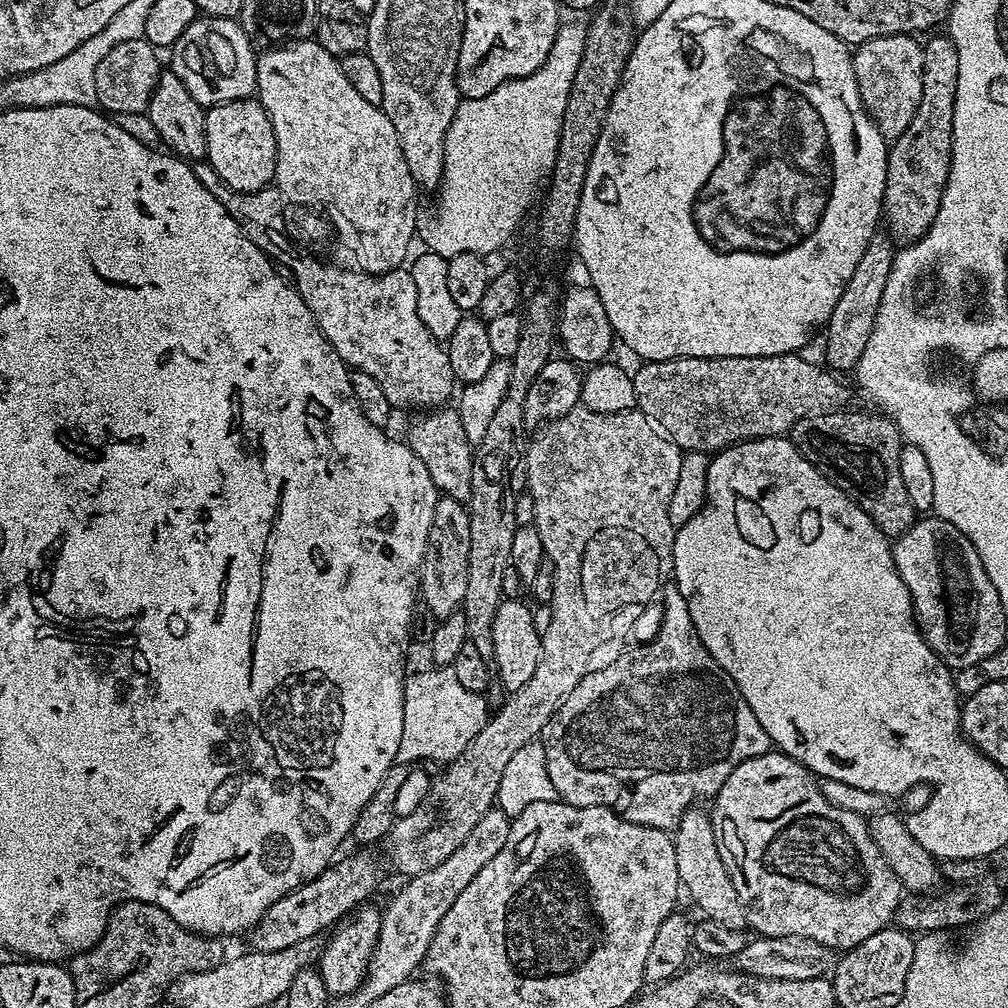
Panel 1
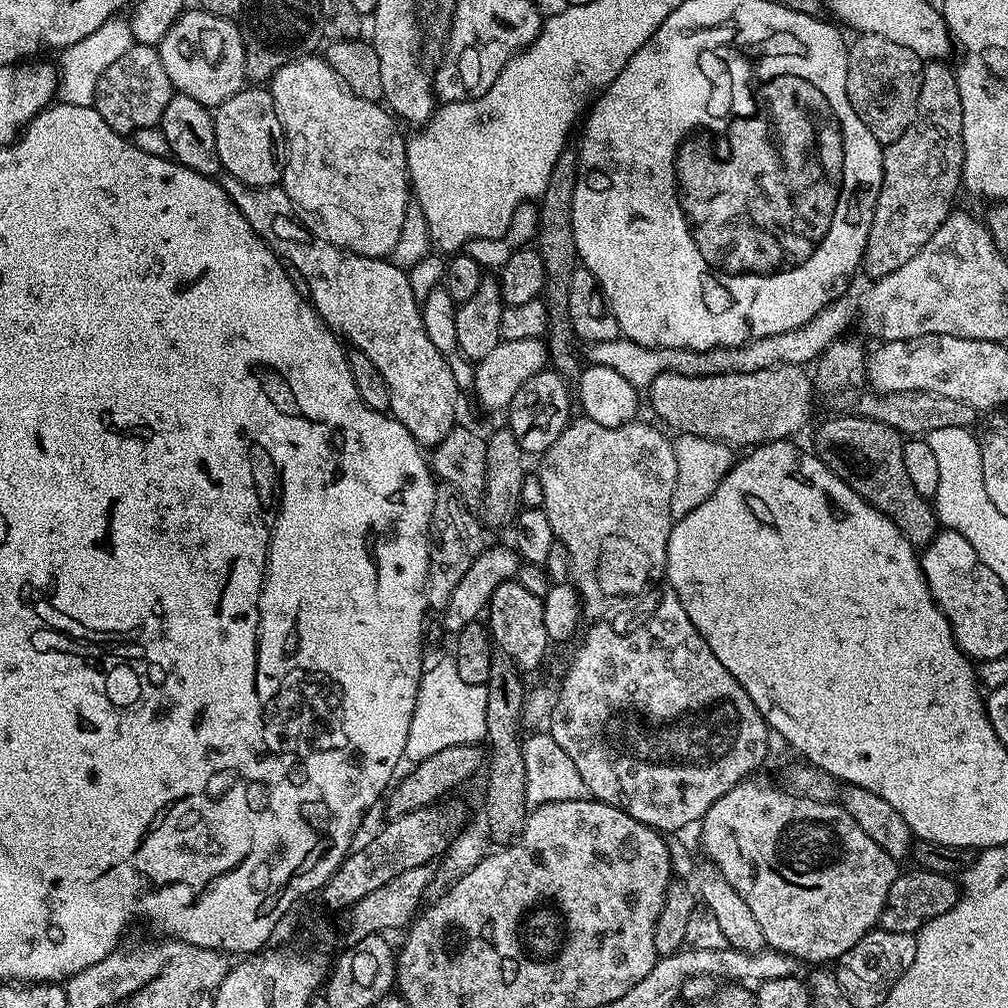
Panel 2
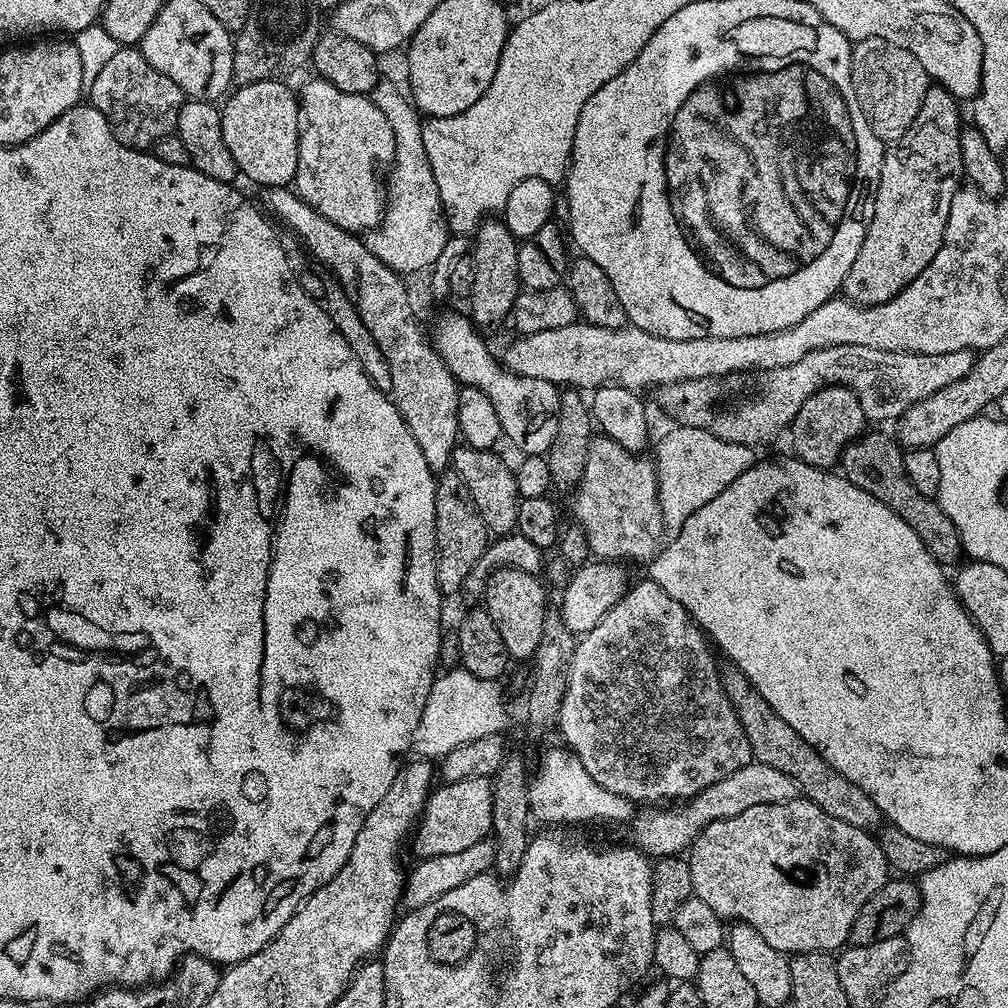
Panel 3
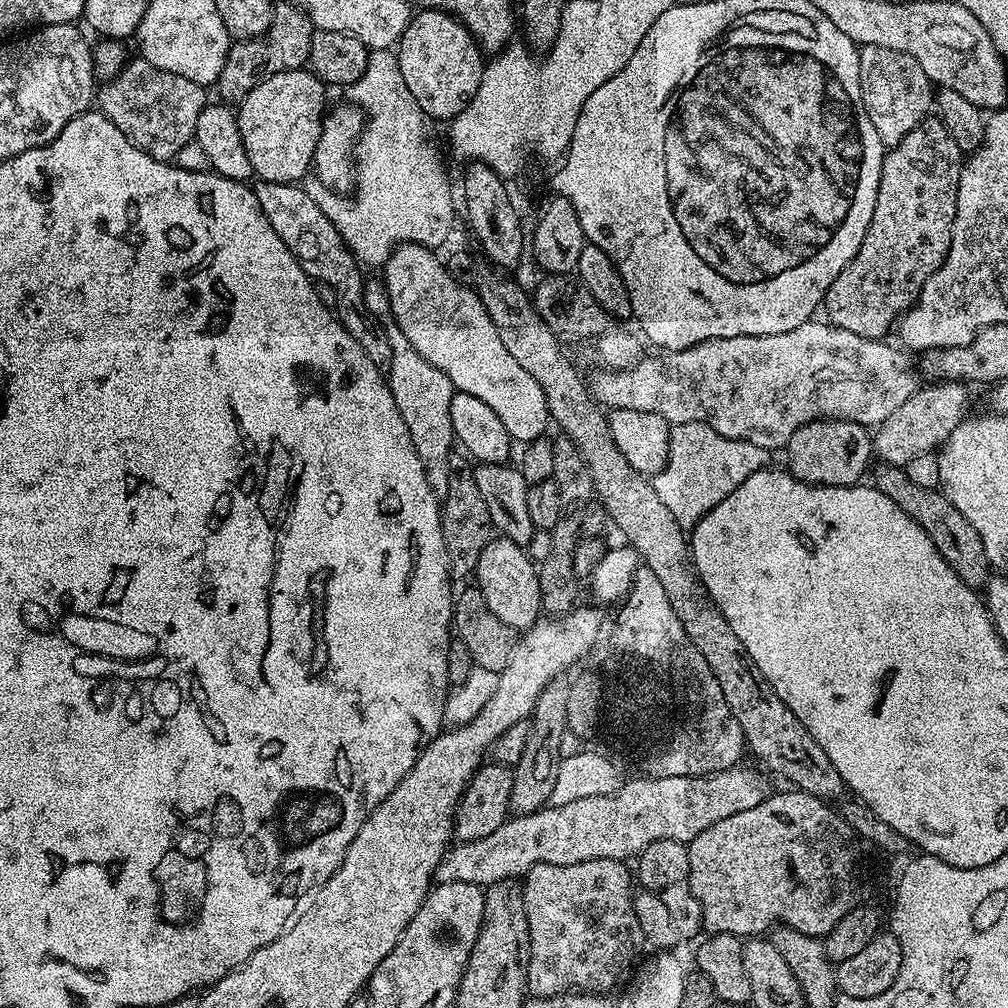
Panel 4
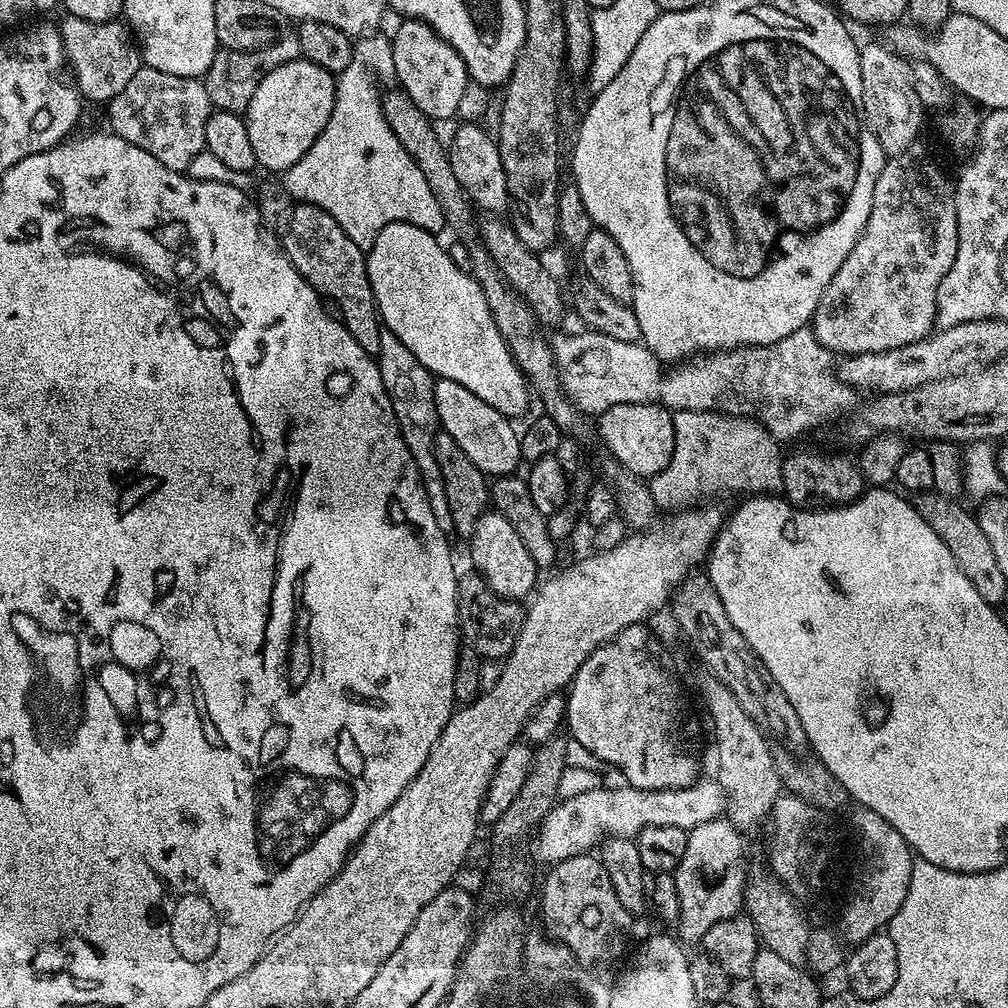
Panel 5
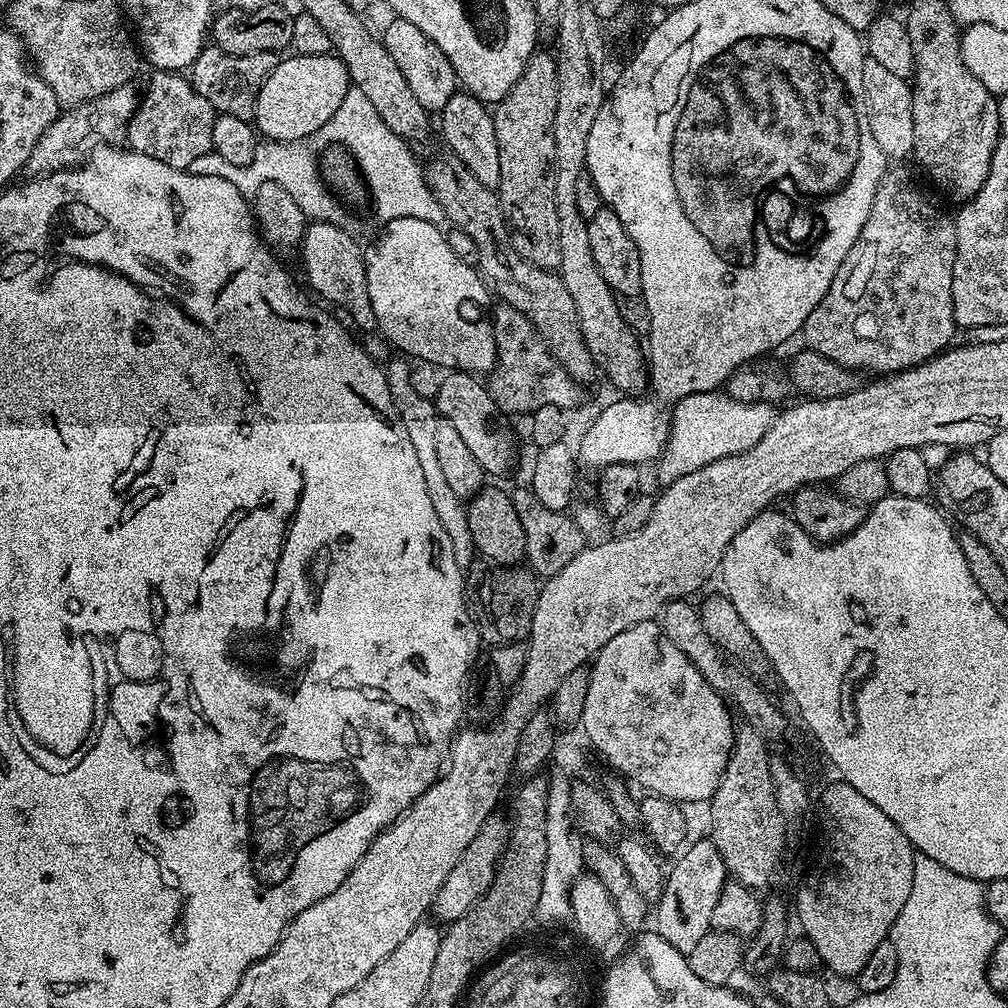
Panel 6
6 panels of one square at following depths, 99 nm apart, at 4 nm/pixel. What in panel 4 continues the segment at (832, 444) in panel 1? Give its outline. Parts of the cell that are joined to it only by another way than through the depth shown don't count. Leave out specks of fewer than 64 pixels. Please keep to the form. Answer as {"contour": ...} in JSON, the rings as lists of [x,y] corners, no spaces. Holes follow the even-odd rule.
{"contour":[[[881,463],[879,467],[874,487],[882,494],[886,494],[890,502],[894,502],[894,506],[906,510],[906,514],[910,514],[910,518],[914,518],[914,522],[918,522],[922,530],[926,530],[938,554],[946,558],[950,570],[954,570],[954,574],[962,578],[967,588],[983,589],[990,579],[986,546],[982,546],[982,538],[978,530],[974,530],[974,526],[966,522],[966,514],[962,514],[962,510],[958,510],[958,506],[954,506],[954,502],[950,502],[950,498],[945,496],[943,491],[923,488],[914,483],[911,478],[906,478],[903,468],[895,468],[893,464],[885,463]]]}

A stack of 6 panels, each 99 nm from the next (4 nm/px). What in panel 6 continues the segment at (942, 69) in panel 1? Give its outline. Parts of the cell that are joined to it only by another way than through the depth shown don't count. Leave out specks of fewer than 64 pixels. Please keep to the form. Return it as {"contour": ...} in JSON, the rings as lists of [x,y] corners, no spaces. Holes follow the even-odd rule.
{"contour":[[[892,166],[885,171],[883,178],[880,180],[878,190],[874,194],[874,202],[870,206],[870,214],[866,218],[866,226],[862,226],[862,234],[858,234],[858,238],[854,242],[854,246],[850,246],[850,254],[846,254],[846,258],[842,262],[842,266],[838,266],[838,274],[834,274],[834,282],[830,282],[830,290],[826,290],[826,294],[822,298],[822,302],[818,302],[818,306],[814,306],[814,310],[806,318],[806,322],[804,323],[802,329],[802,337],[804,336],[805,342],[808,343],[805,345],[807,345],[811,351],[822,354],[826,358],[830,358],[834,362],[838,362],[847,368],[851,368],[853,370],[861,370],[860,368],[865,368],[866,371],[872,372],[868,374],[891,374],[893,372],[902,372],[906,368],[915,368],[916,365],[924,363],[925,360],[932,359],[933,356],[939,356],[941,352],[945,351],[945,349],[953,343],[952,335],[957,335],[958,332],[956,327],[956,319],[954,318],[954,310],[952,309],[952,279],[954,278],[954,258],[956,257],[956,221],[951,215],[947,216],[942,209],[935,208],[935,206],[928,201],[927,194],[924,193],[918,185],[916,185],[916,180],[912,177],[911,170],[904,167],[908,166]]]}

